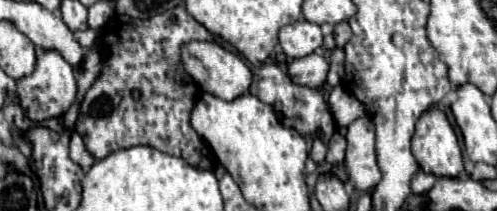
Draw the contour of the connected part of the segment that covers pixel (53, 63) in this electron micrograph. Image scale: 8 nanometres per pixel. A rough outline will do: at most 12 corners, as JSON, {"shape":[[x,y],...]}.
{"shape":[[55,50],[39,52],[19,82],[27,116],[65,114],[75,96],[73,68]]}

